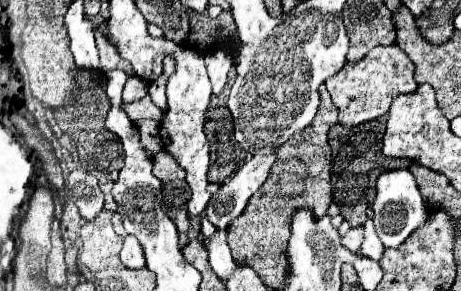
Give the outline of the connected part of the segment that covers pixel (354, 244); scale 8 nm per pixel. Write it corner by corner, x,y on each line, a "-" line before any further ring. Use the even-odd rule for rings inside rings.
354,227
354,229
350,229
346,235
340,237
340,243
342,243
348,251
356,253
356,251
360,249
360,245
362,245
362,237
364,237
364,227

